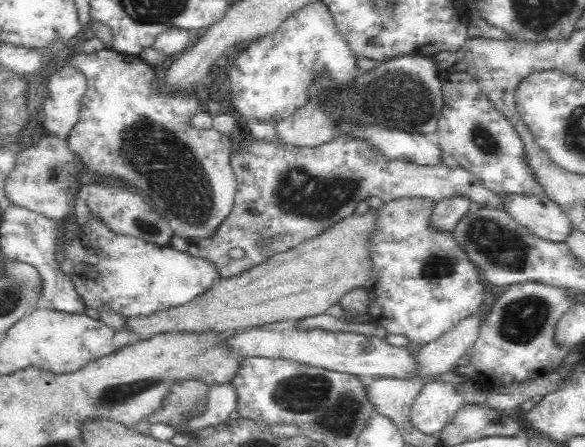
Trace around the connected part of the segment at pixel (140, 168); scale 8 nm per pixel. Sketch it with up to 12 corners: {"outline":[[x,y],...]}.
{"outline":[[136,55],[88,79],[66,145],[186,241],[214,239],[238,177],[198,91]]}

